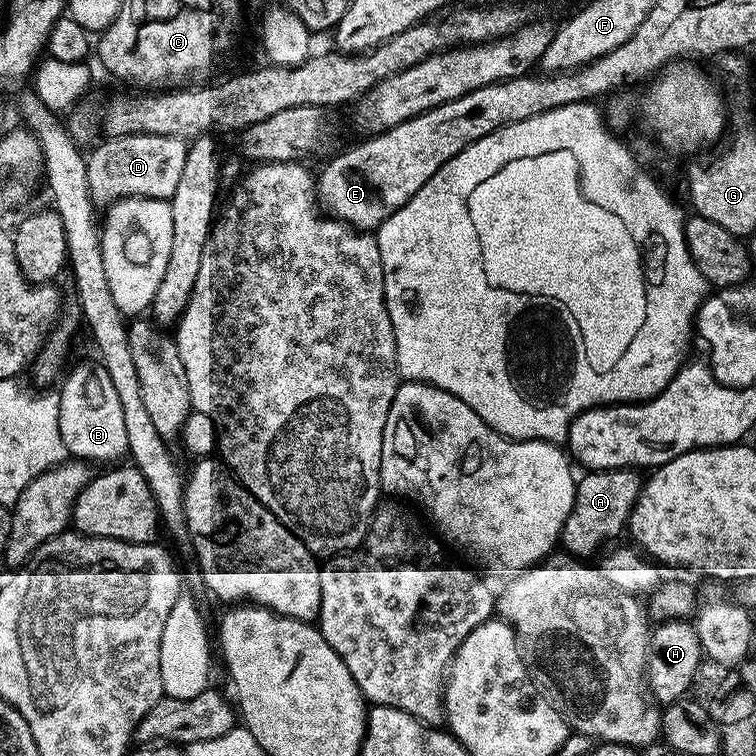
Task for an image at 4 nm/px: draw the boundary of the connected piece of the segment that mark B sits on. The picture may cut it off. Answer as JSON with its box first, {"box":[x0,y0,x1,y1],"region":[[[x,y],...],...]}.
{"box":[58,362,128,464],"region":[[[98,362],[74,364],[71,365],[72,373],[70,368],[58,388],[60,429],[68,456],[81,462],[97,460],[100,464],[107,460],[123,461],[120,459],[128,456],[126,425],[122,419],[122,402],[118,402],[118,393],[114,390],[114,382],[110,382],[110,374]]]}

